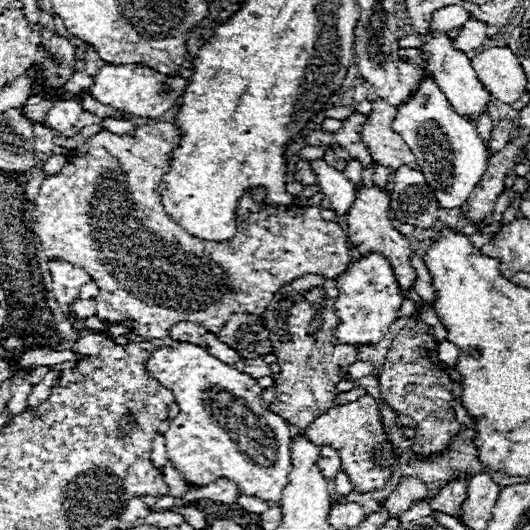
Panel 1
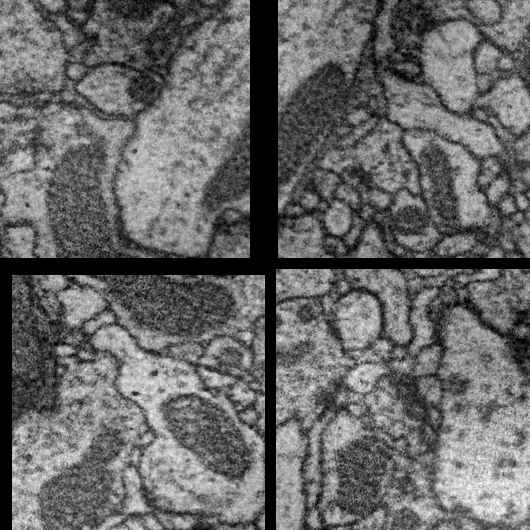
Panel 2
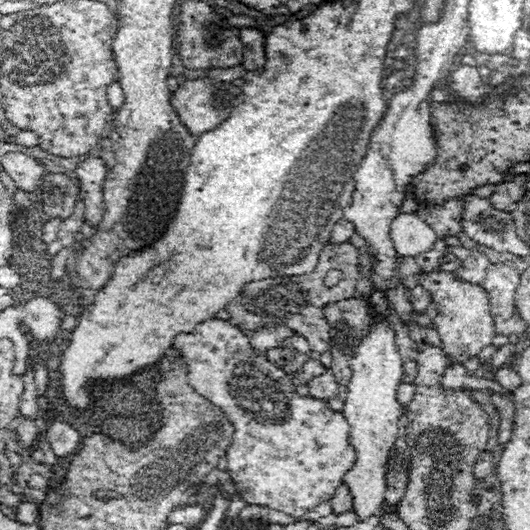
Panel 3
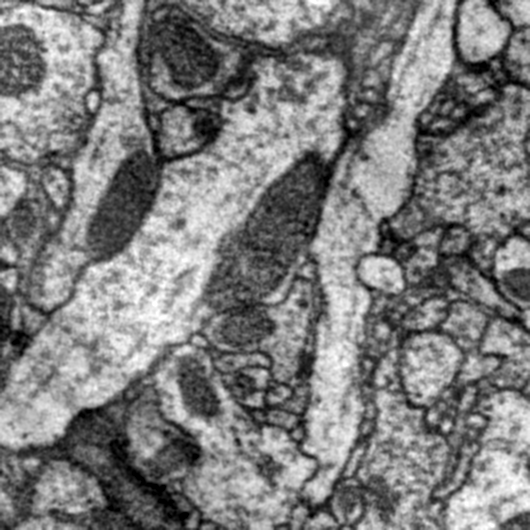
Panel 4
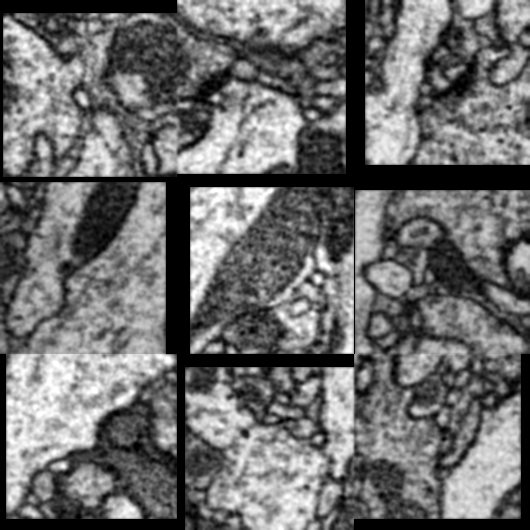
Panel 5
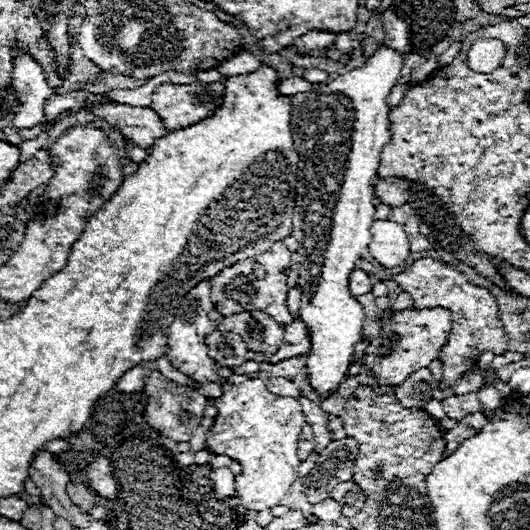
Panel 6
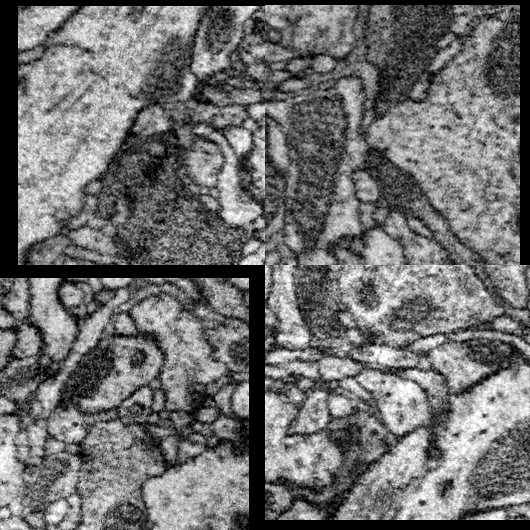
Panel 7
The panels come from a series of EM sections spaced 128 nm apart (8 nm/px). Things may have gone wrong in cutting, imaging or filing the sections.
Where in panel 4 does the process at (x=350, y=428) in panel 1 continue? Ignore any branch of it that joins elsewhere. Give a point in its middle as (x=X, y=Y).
(x=403, y=464)

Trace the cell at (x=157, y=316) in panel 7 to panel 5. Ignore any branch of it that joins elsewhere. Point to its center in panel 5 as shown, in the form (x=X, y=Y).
(x=493, y=344)

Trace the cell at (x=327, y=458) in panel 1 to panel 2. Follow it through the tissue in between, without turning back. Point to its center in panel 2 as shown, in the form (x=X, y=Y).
(x=313, y=475)

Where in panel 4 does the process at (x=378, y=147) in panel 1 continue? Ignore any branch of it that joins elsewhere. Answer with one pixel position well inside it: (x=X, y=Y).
(x=479, y=178)

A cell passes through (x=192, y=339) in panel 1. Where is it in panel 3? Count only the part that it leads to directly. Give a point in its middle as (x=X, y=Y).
(x=263, y=339)

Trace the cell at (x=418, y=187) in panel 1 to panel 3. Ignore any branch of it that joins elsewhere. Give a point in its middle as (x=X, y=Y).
(x=490, y=226)

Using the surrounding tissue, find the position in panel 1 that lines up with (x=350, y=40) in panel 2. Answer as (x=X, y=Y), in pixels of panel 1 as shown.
(x=343, y=27)

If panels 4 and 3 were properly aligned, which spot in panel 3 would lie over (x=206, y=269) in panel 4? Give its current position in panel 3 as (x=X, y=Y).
(x=241, y=244)

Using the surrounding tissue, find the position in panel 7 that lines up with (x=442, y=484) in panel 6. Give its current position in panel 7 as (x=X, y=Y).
(x=160, y=496)

